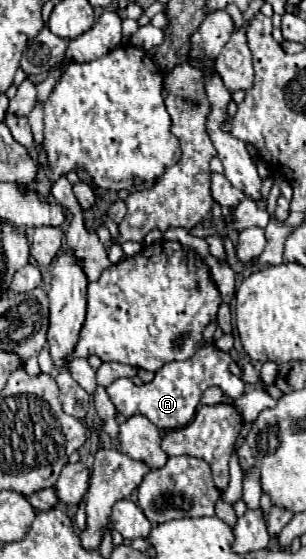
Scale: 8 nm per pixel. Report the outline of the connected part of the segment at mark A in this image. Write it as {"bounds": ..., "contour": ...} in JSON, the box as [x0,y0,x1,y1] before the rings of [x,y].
{"bounds":[107,343,245,429],"contour":[[[209,343],[203,349],[197,349],[197,353],[187,361],[167,363],[165,367],[161,367],[155,373],[155,379],[151,383],[145,383],[141,387],[137,387],[131,379],[113,381],[107,387],[107,395],[113,401],[115,409],[125,417],[141,413],[153,425],[157,425],[157,429],[179,429],[179,427],[185,427],[195,417],[195,409],[199,405],[199,399],[207,387],[217,385],[231,399],[241,397],[245,383],[239,377],[229,373],[229,363],[231,363],[229,353],[223,353],[223,351],[215,349],[213,343]]]}

